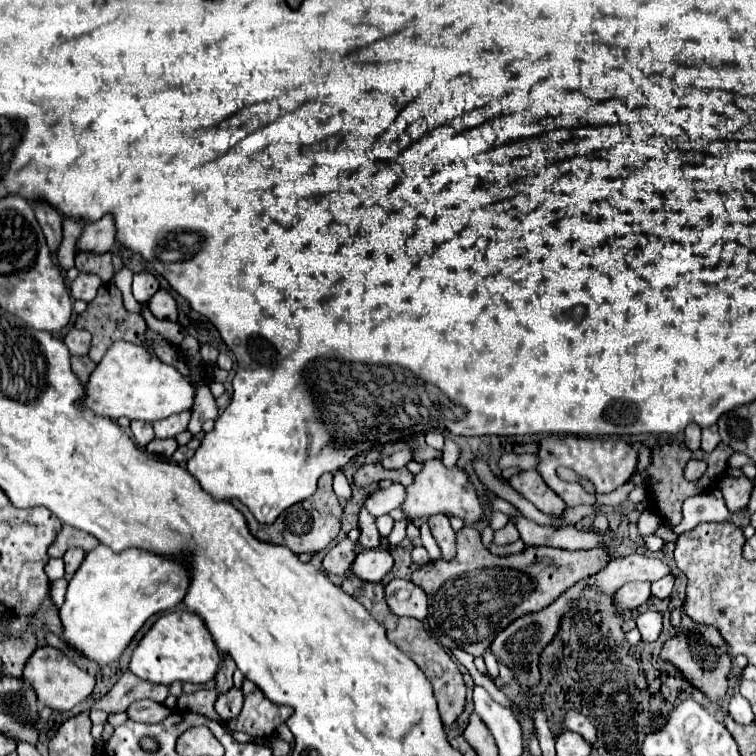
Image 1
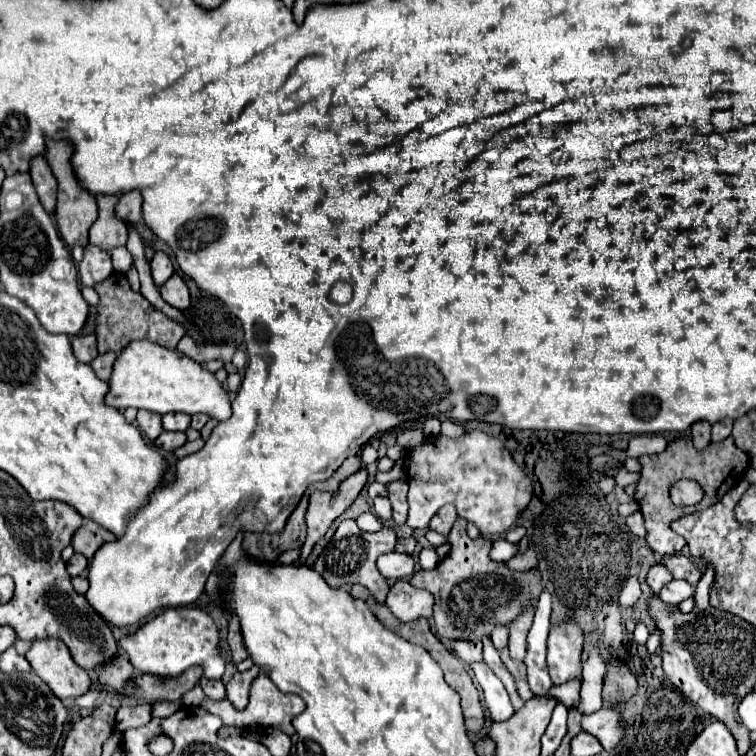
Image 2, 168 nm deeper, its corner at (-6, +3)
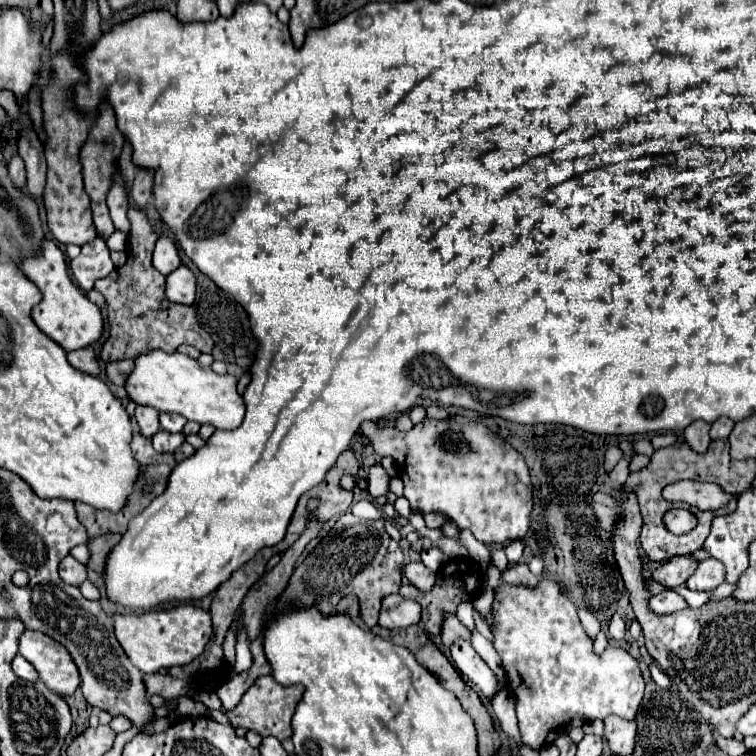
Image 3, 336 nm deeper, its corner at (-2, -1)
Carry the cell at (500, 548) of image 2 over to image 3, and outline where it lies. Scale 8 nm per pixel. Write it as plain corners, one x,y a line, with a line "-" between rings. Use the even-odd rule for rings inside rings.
492,565
486,569
486,581
494,589
496,597
492,603
492,645
502,659
504,671
516,671
522,685
520,689
512,689
516,699
515,711
518,727
522,733
524,745
532,749
542,749
546,743
552,741
554,735
560,731
564,733
566,727
582,727
586,721
604,719
608,715
618,715
622,719
634,721
638,711
642,709
642,695
644,695
644,677
640,673
638,661
624,649
616,645
608,645
604,653
594,651
594,641
586,635
574,603
566,597
560,585
546,581
538,583
538,587
524,587
524,585
510,585
500,579
500,571

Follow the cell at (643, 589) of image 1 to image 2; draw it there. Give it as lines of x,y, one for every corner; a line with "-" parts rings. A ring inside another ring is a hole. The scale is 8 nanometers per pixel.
654,565
646,575
646,583
654,593
658,593
670,579
672,579
670,571
666,571
662,565

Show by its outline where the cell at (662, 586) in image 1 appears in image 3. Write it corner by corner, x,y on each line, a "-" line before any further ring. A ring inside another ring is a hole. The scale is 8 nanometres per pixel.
664,591
664,593
650,599
650,609
656,615
670,615
670,613
682,611
686,607
688,607
688,603
684,601
684,597
674,591

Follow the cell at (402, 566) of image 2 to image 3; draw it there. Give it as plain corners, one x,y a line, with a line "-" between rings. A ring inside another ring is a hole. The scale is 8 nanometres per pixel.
424,563
406,565
404,567
404,577
408,579
408,583
412,583
420,591
428,591
436,583
436,573
430,571

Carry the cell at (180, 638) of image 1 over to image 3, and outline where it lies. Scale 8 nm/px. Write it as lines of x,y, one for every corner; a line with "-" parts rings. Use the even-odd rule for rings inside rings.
182,603
176,607
150,609
140,615
134,613
114,615
114,629
116,629
116,639
130,657
130,661
142,673
156,673
162,667
186,665
194,661
198,655
202,655
212,635
212,619
210,613
204,611
202,607
192,603

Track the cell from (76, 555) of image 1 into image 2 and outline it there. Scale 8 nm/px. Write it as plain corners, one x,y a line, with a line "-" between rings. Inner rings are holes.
74,553
72,559
66,563
66,569
68,569
68,573
70,573
72,577
82,575
82,573
86,571
86,567
88,567
88,559
86,559
86,557
80,557
80,553

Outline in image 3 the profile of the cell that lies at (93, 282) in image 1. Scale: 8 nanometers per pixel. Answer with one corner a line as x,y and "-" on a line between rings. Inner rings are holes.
94,239
82,247
82,253
70,261
70,271
82,291
90,291
98,279
104,279
114,269
110,249
104,239

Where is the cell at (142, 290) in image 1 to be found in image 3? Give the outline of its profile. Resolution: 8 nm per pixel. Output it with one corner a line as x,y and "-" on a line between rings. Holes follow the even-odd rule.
160,237
160,239
156,241
154,267
156,267
162,275
170,275
174,269
180,267
180,255
178,255
178,249
176,249
176,245
174,245
174,239
170,239
170,237

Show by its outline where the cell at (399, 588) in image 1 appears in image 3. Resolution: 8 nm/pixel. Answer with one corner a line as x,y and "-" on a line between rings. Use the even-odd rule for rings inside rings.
388,595
382,601
378,625
386,629
400,629
420,623
420,605
400,595

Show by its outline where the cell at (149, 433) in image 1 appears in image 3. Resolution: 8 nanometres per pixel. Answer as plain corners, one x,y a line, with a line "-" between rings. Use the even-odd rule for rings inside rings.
138,405
134,417
136,417
136,421
138,421
140,431
142,431
144,437
152,437
154,433
160,431
160,421
158,421
158,411
156,409

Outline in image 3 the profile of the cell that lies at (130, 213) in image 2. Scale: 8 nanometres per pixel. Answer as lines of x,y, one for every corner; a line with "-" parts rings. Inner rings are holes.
140,169
136,179
134,179
134,185
132,185
132,197
134,197
134,203
138,207
144,207
146,203
152,201
152,181
154,181
154,171
152,169

